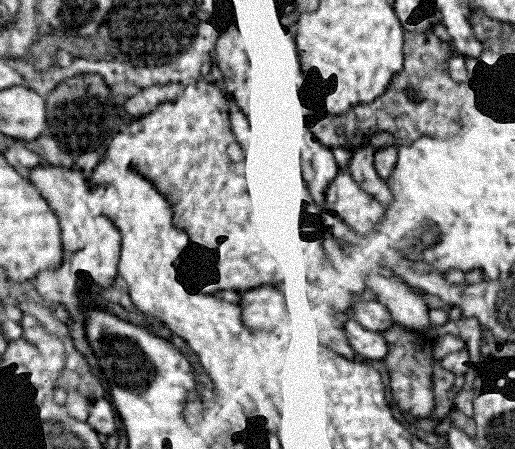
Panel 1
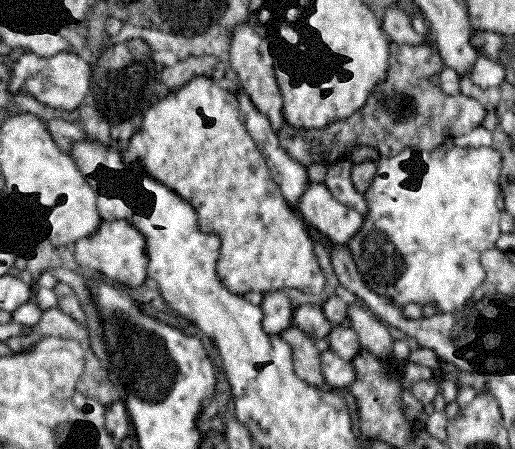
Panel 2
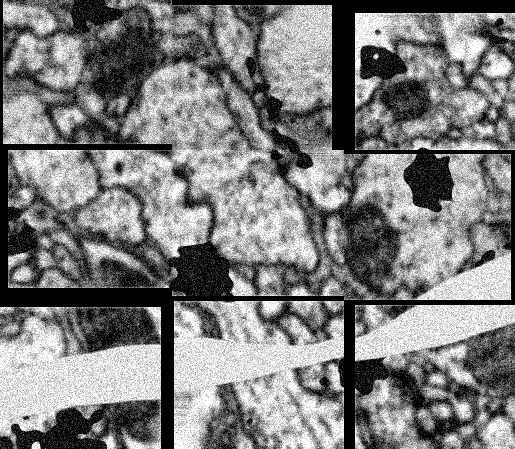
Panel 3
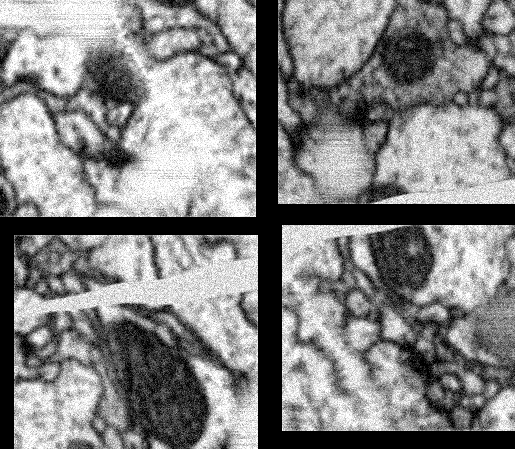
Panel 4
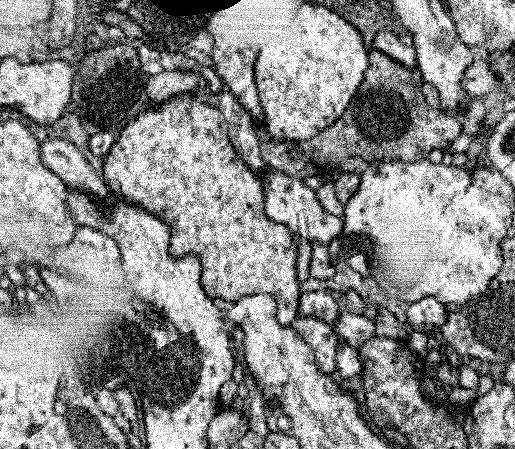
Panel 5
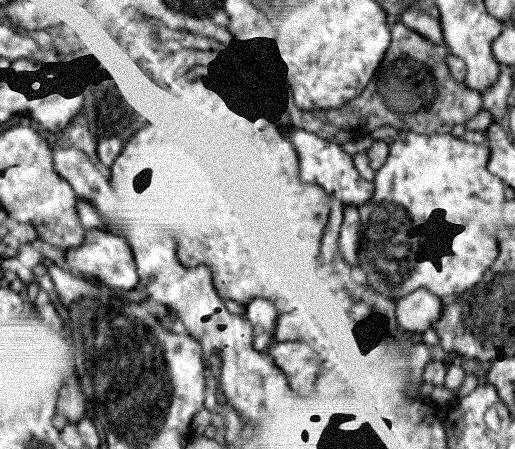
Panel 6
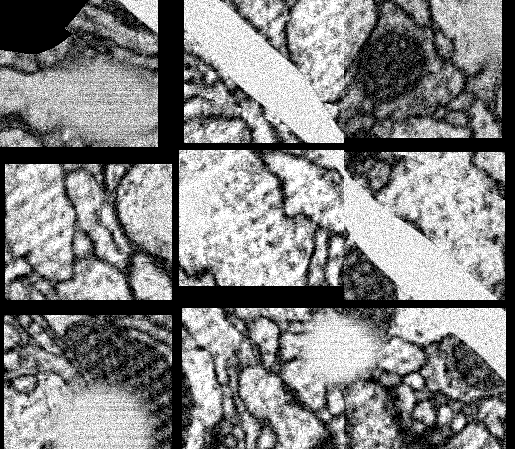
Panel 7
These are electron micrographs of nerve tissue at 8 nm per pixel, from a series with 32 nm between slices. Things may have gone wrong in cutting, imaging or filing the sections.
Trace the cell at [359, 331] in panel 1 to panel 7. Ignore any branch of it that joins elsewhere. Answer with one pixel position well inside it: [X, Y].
[337, 405]

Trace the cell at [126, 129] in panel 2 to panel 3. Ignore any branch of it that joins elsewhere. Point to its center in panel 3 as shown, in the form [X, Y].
[118, 106]

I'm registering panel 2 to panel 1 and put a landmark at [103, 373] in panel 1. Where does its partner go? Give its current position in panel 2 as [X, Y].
[123, 378]

